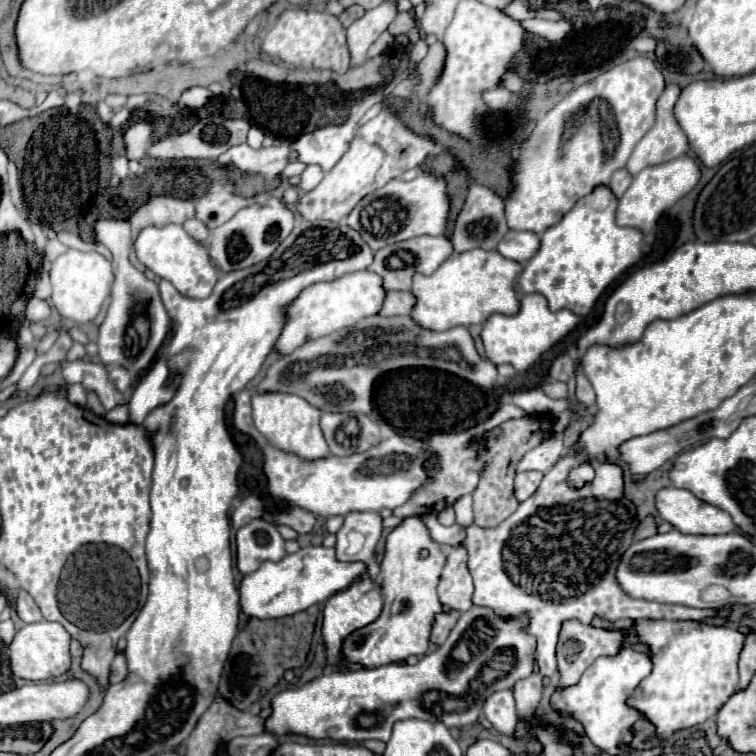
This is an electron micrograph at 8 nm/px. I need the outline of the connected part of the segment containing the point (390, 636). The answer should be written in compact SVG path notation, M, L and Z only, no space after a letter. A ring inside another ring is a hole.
M405 518L405 522L387 536L387 550L379 574L381 594L385 600L383 612L375 622L361 630L355 630L345 638L343 658L365 668L377 668L391 662L403 662L407 660L407 656L425 654L429 648L431 622L435 620L435 614L443 610L437 598L437 584L445 560L447 554L441 552L439 544L429 538L429 530L421 522L421 518ZM421 548L429 550L429 558L419 558Z

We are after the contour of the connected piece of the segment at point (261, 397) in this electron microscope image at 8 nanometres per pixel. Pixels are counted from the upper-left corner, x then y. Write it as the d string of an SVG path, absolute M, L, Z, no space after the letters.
M255 394L253 396L253 420L255 428L267 438L267 442L283 452L295 454L301 460L321 460L329 456L329 446L319 428L321 410L315 410L307 400L295 394Z

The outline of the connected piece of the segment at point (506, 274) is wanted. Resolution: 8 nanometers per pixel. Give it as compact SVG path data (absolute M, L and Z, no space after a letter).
M475 248L469 252L453 254L433 274L415 274L413 294L419 298L411 316L429 330L449 330L455 326L483 324L491 314L517 314L519 296L515 282L523 266L515 260L503 258L497 250Z

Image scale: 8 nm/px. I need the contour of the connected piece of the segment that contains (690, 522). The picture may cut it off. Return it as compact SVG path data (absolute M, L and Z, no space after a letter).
M667 486L657 492L659 516L683 534L727 534L735 532L733 518L685 488Z

